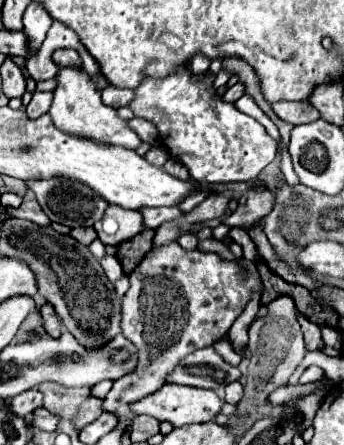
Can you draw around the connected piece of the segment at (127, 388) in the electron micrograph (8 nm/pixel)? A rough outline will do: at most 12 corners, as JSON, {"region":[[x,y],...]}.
{"region":[[178,243],[142,259],[122,297],[140,373],[102,411],[158,391],[220,341],[254,291],[238,263]]}

